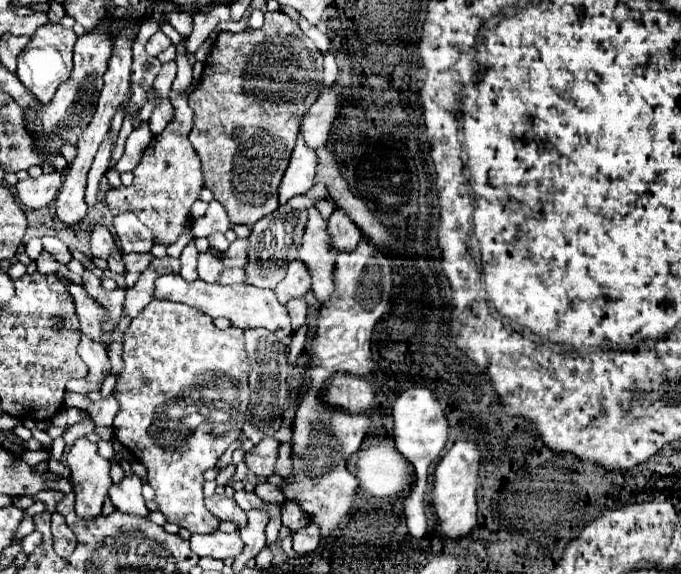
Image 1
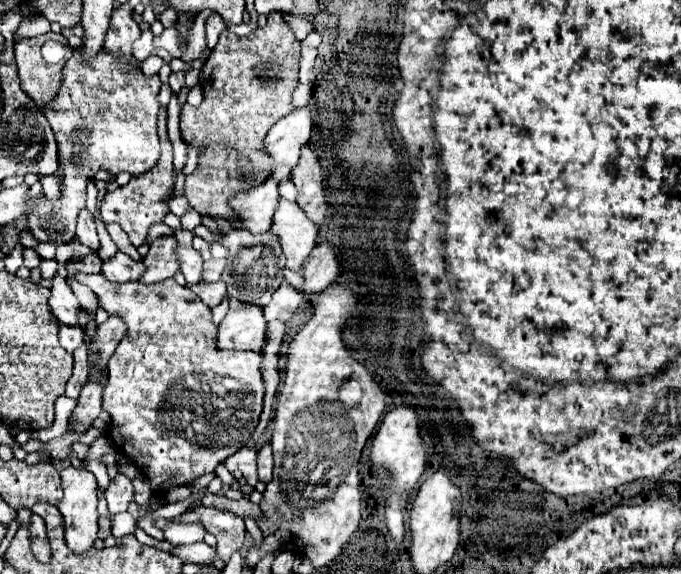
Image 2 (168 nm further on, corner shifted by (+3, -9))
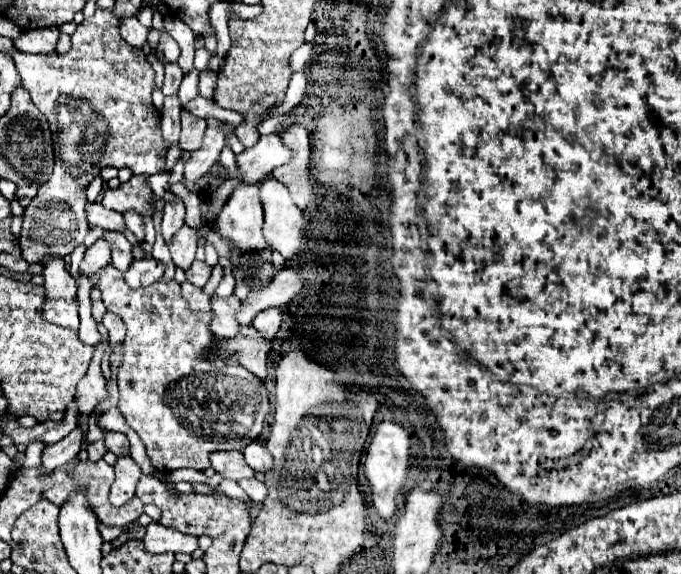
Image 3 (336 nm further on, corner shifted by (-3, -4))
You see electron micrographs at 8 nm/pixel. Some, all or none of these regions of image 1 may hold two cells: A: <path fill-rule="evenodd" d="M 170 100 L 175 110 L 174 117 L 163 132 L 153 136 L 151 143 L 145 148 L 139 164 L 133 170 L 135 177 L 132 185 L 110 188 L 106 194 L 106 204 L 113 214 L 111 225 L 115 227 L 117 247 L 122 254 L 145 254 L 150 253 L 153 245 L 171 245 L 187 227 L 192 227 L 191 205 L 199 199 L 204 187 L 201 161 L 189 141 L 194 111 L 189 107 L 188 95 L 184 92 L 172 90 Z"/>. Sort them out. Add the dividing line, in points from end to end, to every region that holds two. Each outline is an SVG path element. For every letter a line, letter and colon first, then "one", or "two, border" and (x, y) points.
A: two, border (113, 217), (120, 212), (133, 212), (151, 231), (154, 244)

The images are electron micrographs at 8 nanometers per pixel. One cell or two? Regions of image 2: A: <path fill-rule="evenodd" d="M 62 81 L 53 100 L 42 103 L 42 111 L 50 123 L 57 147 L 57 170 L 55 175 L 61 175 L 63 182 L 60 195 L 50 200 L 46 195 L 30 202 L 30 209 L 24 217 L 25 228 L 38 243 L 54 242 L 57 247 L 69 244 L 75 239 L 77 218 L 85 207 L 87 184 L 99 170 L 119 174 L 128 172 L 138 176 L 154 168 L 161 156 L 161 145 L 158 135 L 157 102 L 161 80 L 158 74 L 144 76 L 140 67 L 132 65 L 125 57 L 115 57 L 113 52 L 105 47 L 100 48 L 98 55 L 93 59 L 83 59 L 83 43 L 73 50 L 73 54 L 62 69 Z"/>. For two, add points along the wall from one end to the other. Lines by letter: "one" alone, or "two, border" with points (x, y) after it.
A: one

